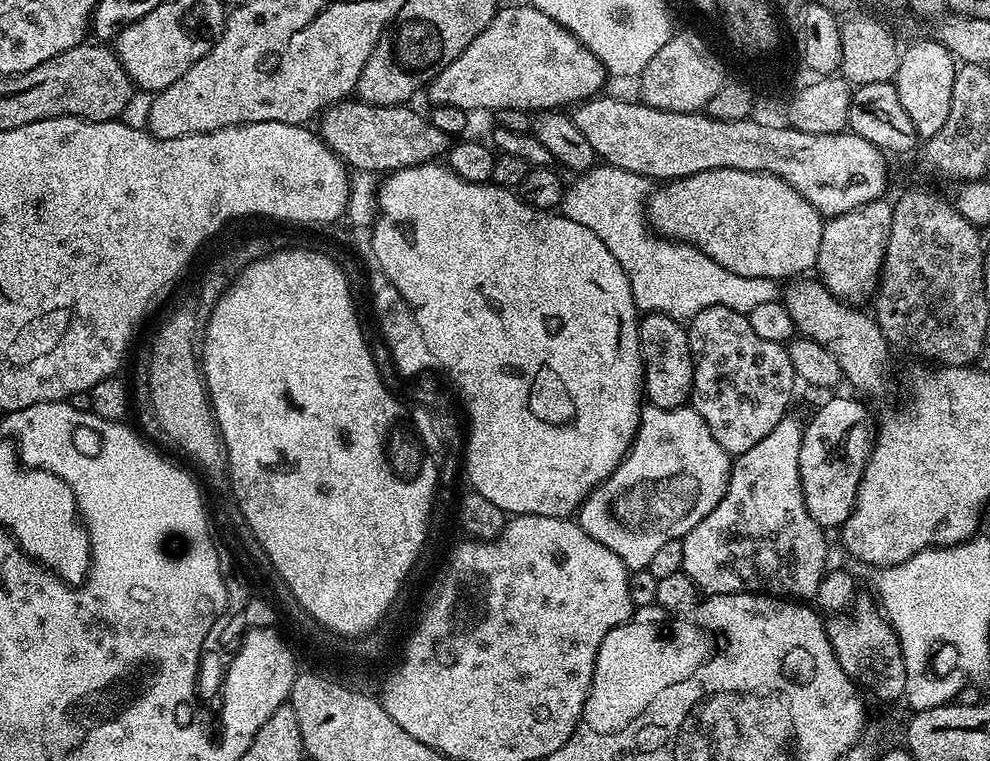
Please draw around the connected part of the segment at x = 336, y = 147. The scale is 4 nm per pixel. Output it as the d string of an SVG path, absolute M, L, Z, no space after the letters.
M349 98L332 105L331 108L325 108L318 123L320 123L320 128L318 127L320 139L338 159L344 161L352 170L368 170L377 174L397 172L403 168L435 161L437 158L443 157L450 147L450 136L434 126L425 113L423 116L422 113L415 112L412 106L399 104L374 106L365 104L359 98Z

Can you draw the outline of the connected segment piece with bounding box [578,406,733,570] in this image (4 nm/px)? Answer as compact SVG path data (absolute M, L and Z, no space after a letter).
M691 406L682 408L645 407L640 413L640 425L636 436L632 439L632 447L624 456L624 460L604 479L600 487L592 491L584 499L578 509L578 523L594 542L602 542L606 550L614 550L618 558L629 570L647 569L650 558L670 540L678 540L678 534L685 536L726 494L728 479L732 473L733 457L728 455L714 434L710 434L710 426L697 414Z

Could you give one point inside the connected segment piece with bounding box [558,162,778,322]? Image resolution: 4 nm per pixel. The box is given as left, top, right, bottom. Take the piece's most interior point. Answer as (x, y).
(667, 277)

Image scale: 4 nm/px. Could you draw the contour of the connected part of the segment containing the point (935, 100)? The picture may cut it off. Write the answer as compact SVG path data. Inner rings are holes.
M935 38L920 40L903 49L900 54L900 65L895 78L898 98L902 98L902 106L906 114L914 121L916 135L927 138L938 134L950 114L950 98L954 98L954 74L958 67L956 57L946 50Z

